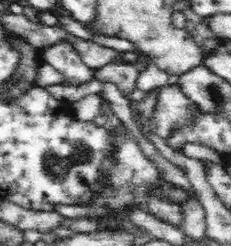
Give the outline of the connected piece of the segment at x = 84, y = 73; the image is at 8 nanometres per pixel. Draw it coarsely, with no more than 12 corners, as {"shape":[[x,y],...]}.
{"shape":[[71,38],[44,49],[45,63],[69,82],[80,86],[96,80],[87,68]]}

